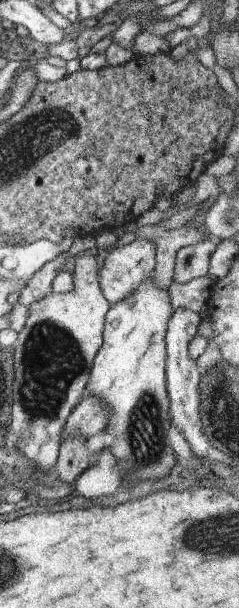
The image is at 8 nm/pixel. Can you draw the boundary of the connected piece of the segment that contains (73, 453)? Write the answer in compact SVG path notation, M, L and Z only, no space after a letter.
M67 436L65 442L60 442L57 461L50 473L56 478L59 476L63 484L74 484L79 474L93 461L85 450L85 441L83 436Z

